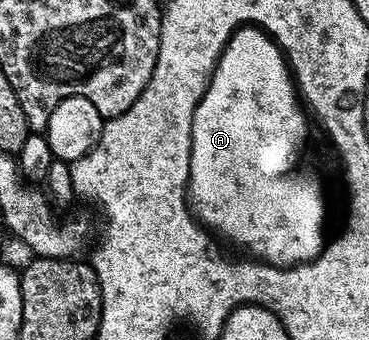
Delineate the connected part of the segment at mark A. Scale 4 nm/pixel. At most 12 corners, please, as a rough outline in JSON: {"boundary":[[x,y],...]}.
{"boundary":[[264,31],[233,33],[193,111],[197,211],[269,259],[321,243],[309,124]]}

